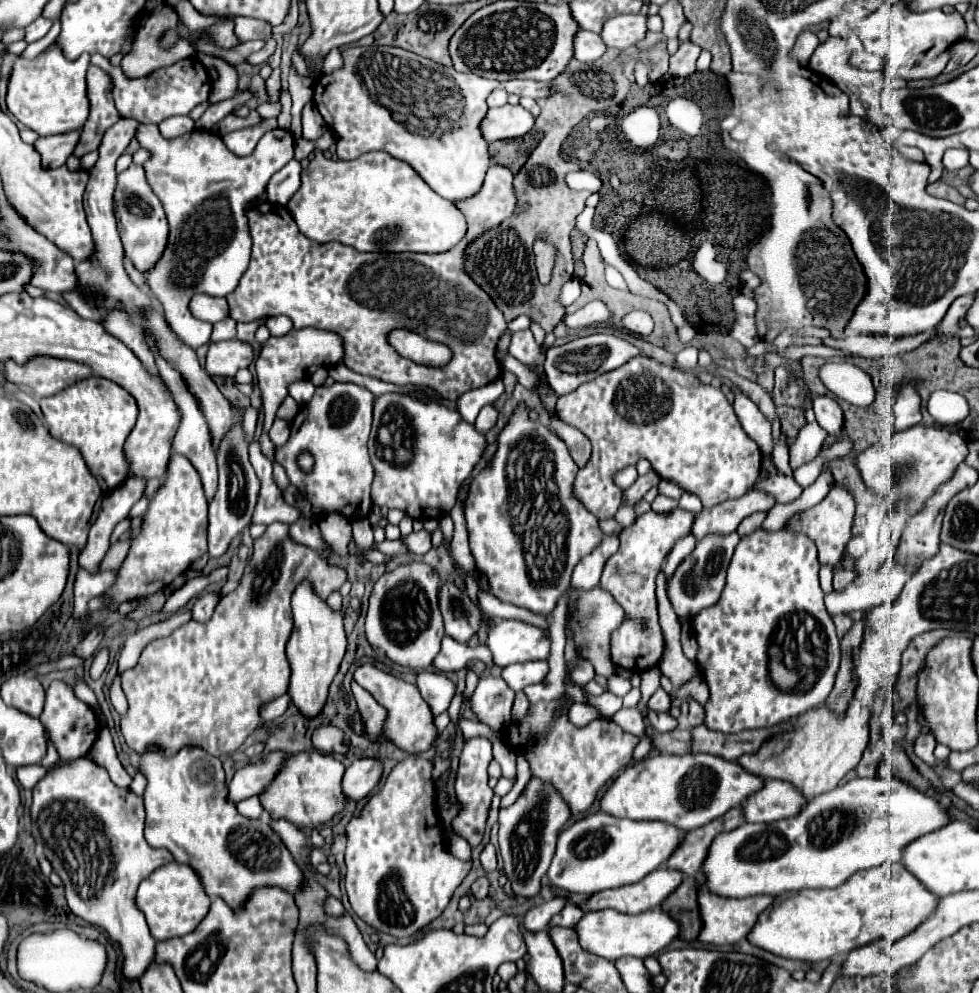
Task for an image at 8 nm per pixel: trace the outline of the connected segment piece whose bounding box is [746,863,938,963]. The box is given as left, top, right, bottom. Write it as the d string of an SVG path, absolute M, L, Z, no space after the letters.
M884 863L870 871L854 873L834 889L802 889L774 897L774 903L758 915L758 923L748 933L748 943L796 961L824 961L840 953L850 953L876 939L896 939L914 931L926 915L934 911L938 897L922 887L902 863Z

